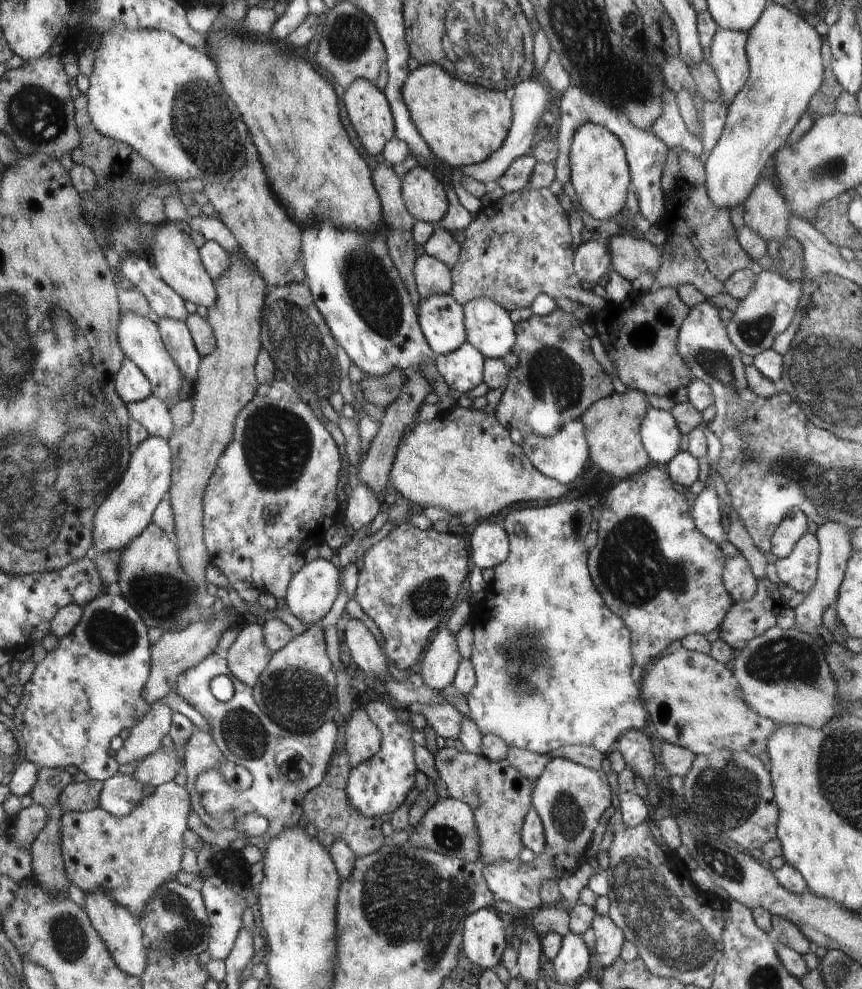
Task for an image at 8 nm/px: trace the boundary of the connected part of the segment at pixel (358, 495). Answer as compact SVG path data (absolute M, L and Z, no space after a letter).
M359 482L356 487L352 486L346 508L343 510L343 521L348 523L354 530L359 530L376 518L380 512L378 495L372 492L368 486Z

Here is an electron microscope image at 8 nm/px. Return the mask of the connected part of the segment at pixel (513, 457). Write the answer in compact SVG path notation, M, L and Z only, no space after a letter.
M454 404L449 410L439 412L432 421L419 421L415 426L409 429L403 436L402 440L396 448L395 462L391 468L390 474L390 486L398 493L402 494L406 500L412 502L412 504L418 504L422 507L436 506L440 510L446 510L450 514L450 518L458 518L459 525L469 526L480 522L480 520L486 520L490 516L496 516L500 510L504 508L510 508L510 506L516 506L516 504L528 504L528 502L550 502L550 500L562 500L566 494L568 494L568 486L560 484L560 481L554 480L552 477L544 476L531 463L531 460L527 457L526 453L520 445L515 444L510 438L510 428L504 428L496 415L493 415L493 410L474 410L474 408L464 408Z

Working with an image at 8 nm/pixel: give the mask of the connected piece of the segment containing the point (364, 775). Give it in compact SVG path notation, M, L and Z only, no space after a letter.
M368 700L365 710L372 718L372 722L376 724L376 728L380 730L382 744L380 744L380 750L371 759L353 767L348 777L346 796L354 810L358 810L367 819L373 820L383 814L396 811L396 808L400 808L404 804L408 792L414 786L416 764L414 764L414 744L412 744L412 736L410 736L412 726L408 722L402 722L398 718L398 714L384 702Z

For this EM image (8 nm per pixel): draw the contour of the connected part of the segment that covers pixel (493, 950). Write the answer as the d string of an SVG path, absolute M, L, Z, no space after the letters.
M487 908L477 910L464 924L464 953L474 965L492 969L504 952L504 924Z

